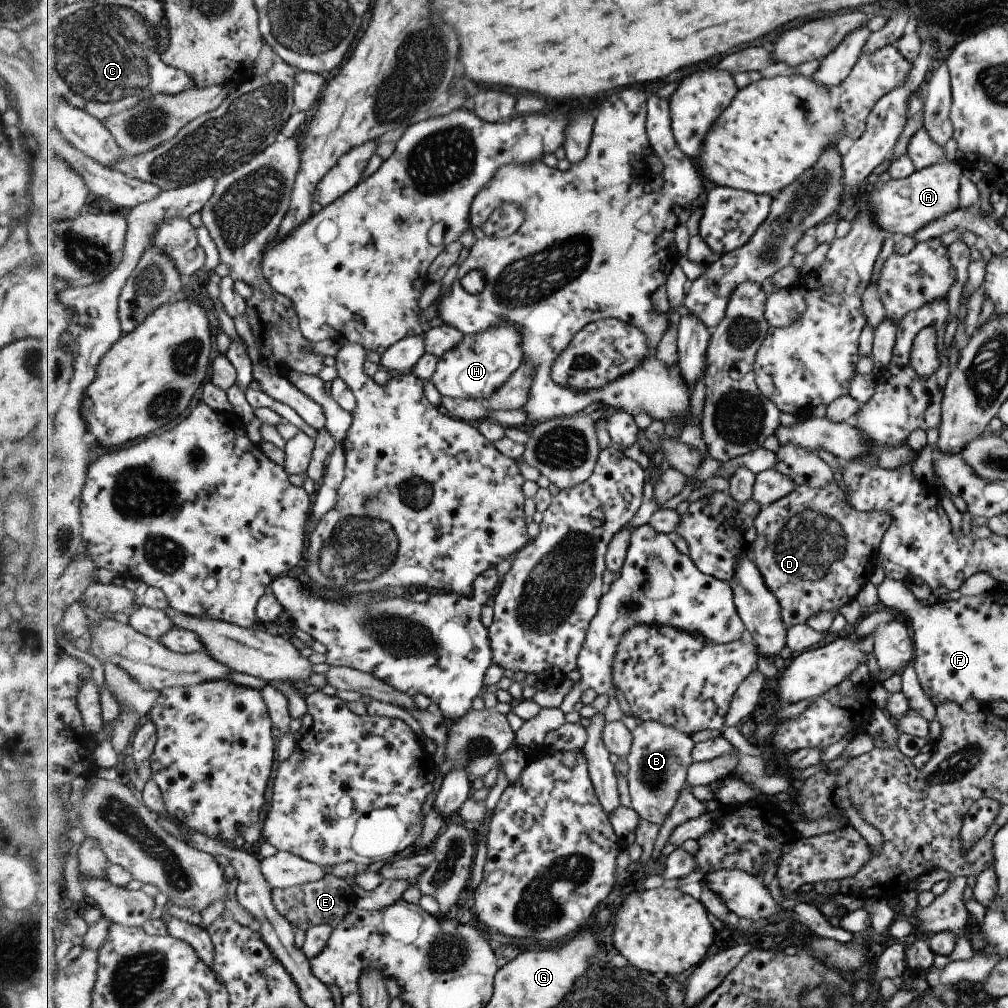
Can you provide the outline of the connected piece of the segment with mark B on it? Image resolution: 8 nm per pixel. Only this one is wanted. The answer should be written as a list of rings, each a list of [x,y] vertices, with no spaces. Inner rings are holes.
[[[643,721],[632,734],[633,748],[626,756],[625,769],[630,784],[631,806],[643,819],[663,826],[688,785],[689,766],[694,763],[695,740],[677,728],[653,721]]]

